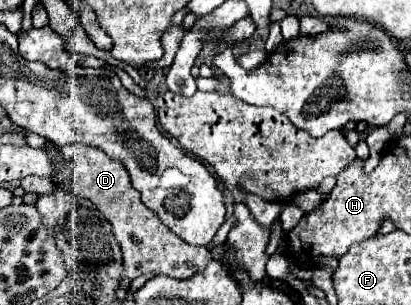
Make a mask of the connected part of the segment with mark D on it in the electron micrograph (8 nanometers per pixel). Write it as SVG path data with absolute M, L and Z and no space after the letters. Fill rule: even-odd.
M69 144L59 146L55 152L61 154L63 164L71 170L71 180L67 184L67 190L75 196L91 200L97 210L111 222L113 234L123 250L125 270L127 278L135 280L139 274L165 274L177 280L189 280L195 276L195 272L203 272L207 264L211 262L211 252L207 246L189 246L185 240L175 236L161 220L151 212L151 208L145 208L139 200L139 192L131 186L129 174L123 168L121 162L111 160L105 152L87 146L87 144Z

